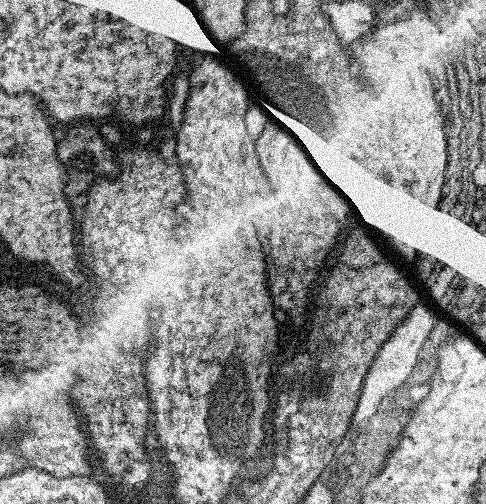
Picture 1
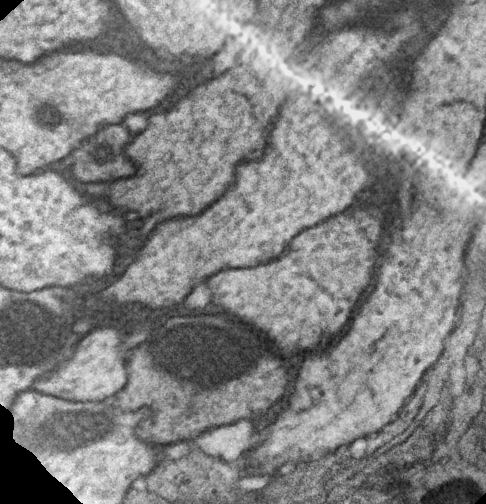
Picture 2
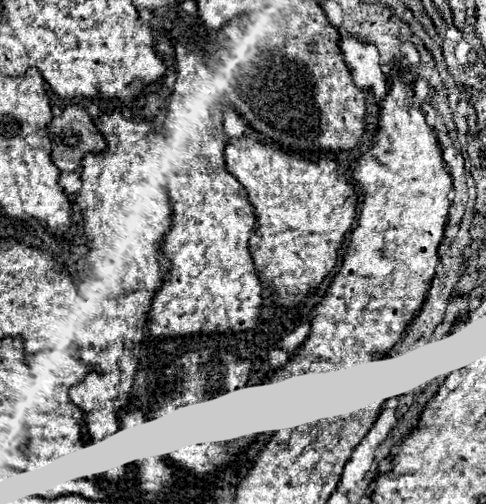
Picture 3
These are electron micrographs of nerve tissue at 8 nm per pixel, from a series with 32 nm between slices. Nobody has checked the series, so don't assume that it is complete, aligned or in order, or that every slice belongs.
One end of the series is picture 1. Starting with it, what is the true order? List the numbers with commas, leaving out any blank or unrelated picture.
1, 2, 3

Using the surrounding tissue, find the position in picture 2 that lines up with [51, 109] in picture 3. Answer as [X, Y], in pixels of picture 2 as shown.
[61, 159]

